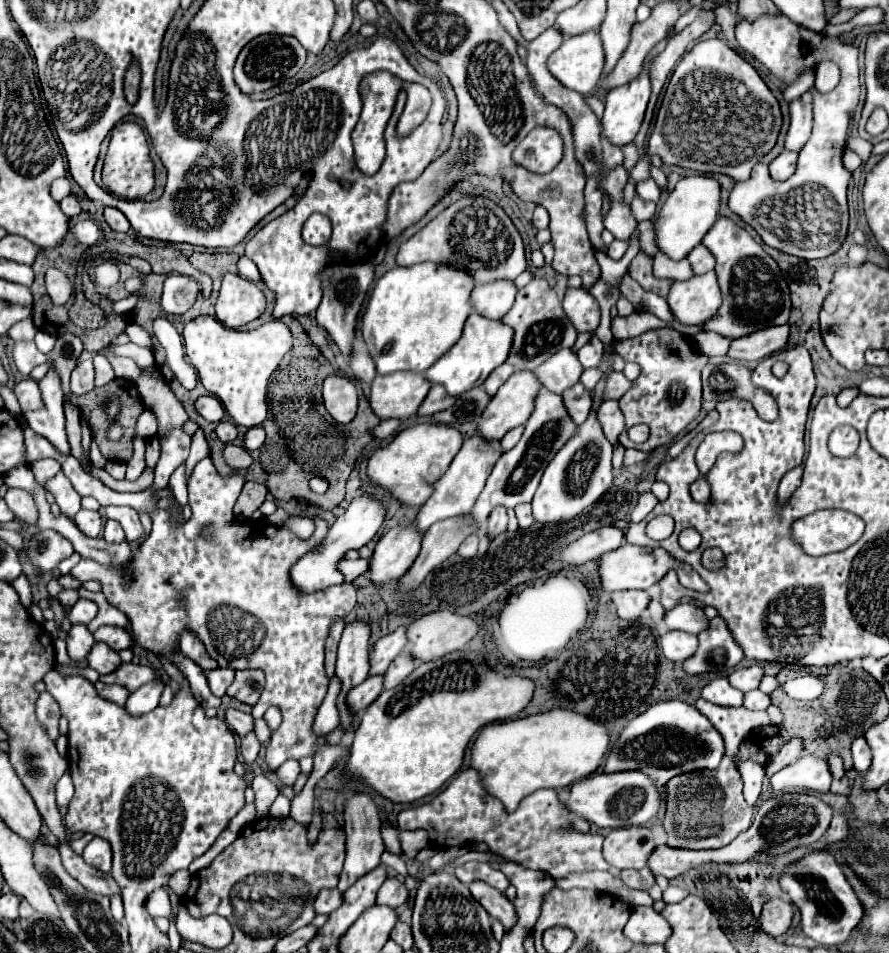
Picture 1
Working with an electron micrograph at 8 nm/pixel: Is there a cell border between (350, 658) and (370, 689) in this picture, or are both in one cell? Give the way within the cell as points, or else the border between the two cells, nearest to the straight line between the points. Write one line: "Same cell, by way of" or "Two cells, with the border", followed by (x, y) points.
Two cells, with the border (354, 714), (349, 710), (348, 704), (345, 702), (346, 695), (348, 695), (351, 688), (358, 686), (369, 676)

